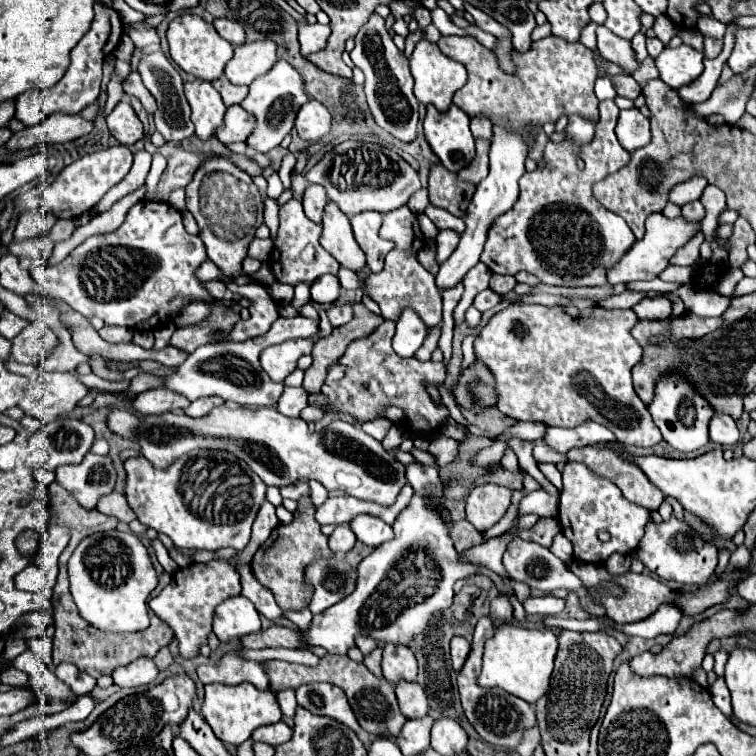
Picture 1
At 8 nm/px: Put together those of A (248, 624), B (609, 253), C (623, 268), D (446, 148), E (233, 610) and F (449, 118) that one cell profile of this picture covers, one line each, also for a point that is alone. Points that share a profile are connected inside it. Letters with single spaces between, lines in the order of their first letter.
A E
B
C
D F

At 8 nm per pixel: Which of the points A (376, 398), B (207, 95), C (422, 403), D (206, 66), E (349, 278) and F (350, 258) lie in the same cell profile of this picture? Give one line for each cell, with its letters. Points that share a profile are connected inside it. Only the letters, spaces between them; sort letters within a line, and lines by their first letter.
A C
B
D
E
F

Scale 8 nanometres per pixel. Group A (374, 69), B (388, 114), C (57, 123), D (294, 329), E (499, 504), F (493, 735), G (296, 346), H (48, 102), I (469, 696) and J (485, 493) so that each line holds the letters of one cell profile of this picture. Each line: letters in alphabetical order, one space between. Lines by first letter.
A B
C
D
E J
F I
G
H

